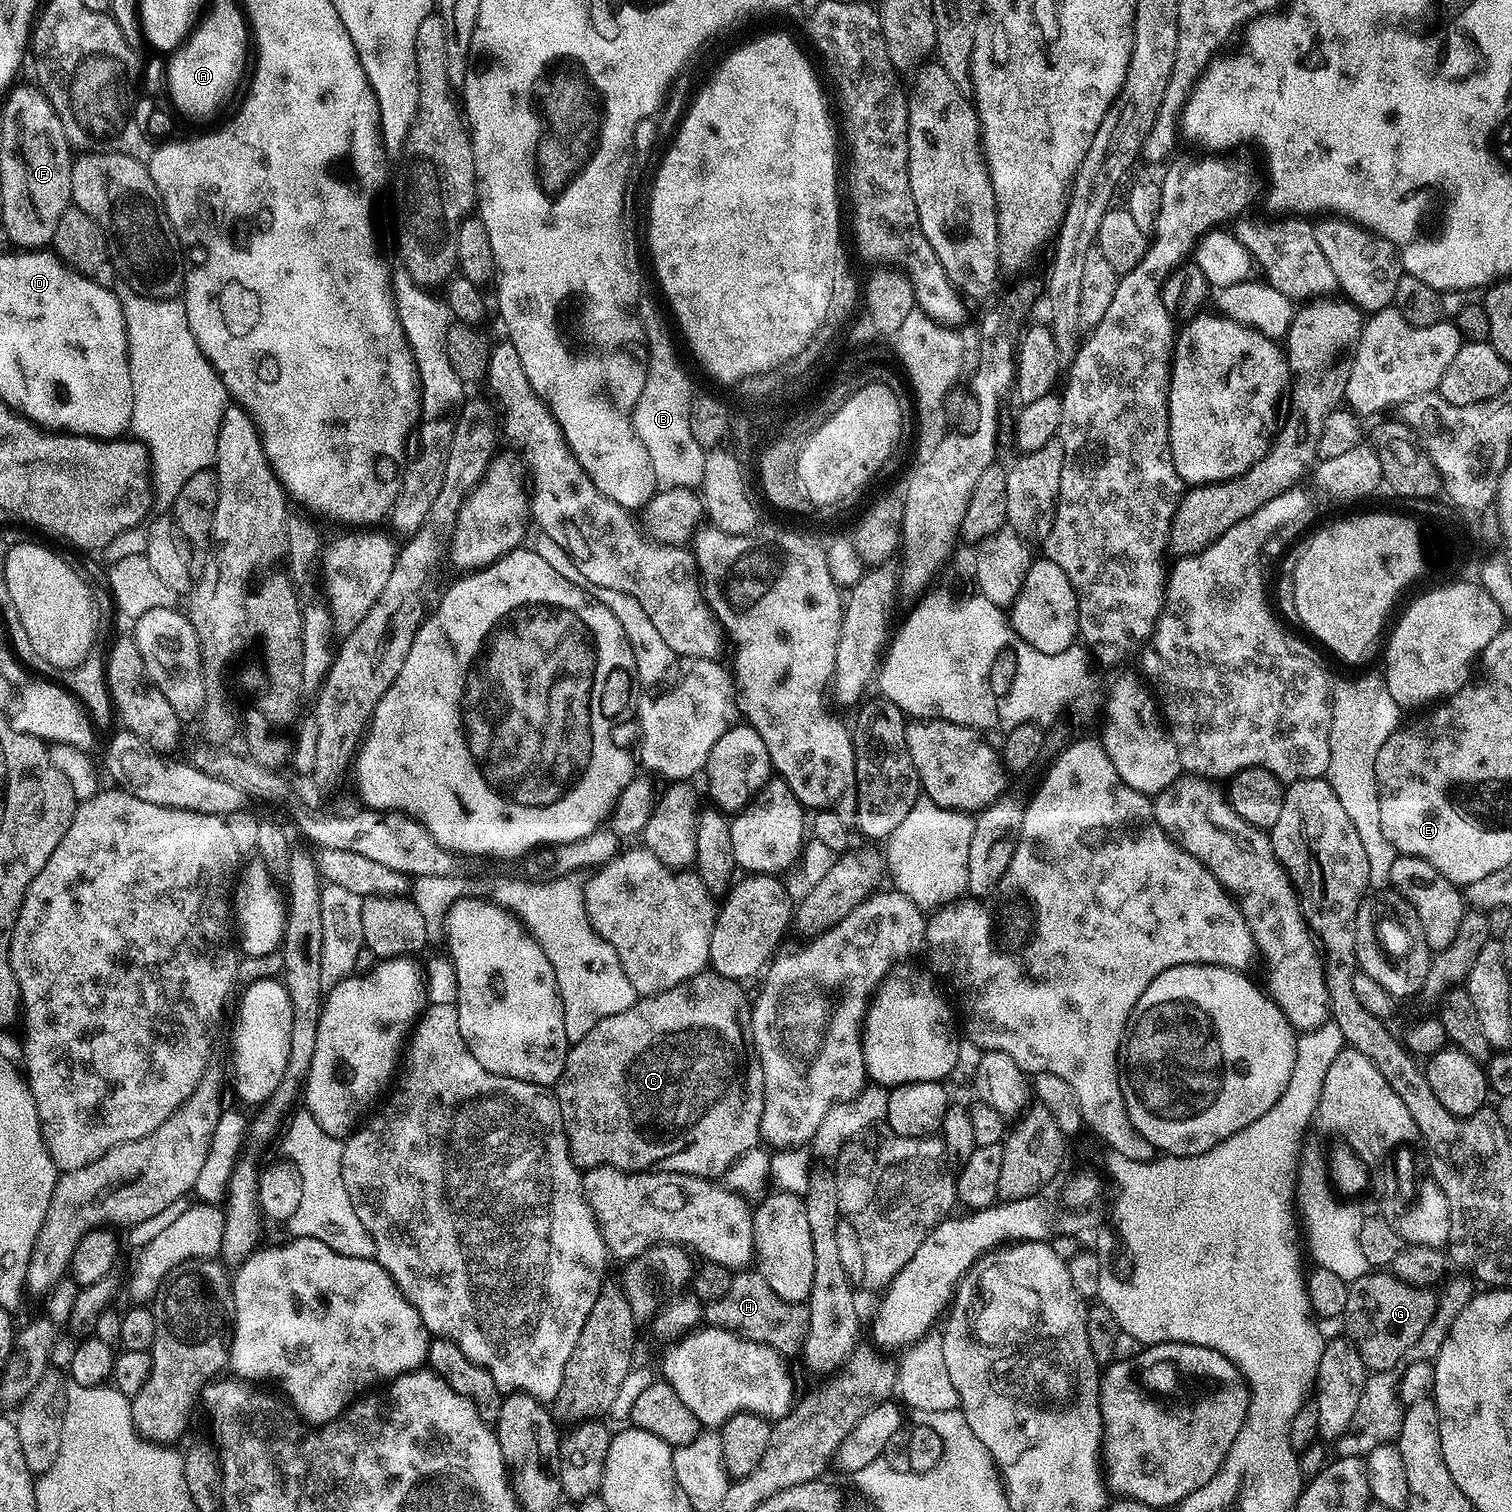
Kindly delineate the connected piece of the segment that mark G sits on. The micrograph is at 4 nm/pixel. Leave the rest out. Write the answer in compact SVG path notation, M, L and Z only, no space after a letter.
M1369 1270L1362 1278L1349 1283L1342 1323L1348 1327L1347 1339L1356 1345L1358 1354L1362 1354L1362 1362L1368 1367L1369 1373L1390 1372L1401 1367L1400 1359L1404 1360L1409 1355L1435 1317L1438 1296L1434 1293L1432 1288L1420 1288L1418 1285L1402 1282L1388 1270Z

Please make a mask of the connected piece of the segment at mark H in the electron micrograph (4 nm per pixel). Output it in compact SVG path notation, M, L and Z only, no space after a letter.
M759 1270L737 1271L730 1282L730 1290L726 1290L726 1294L713 1304L704 1304L702 1316L711 1327L732 1332L754 1344L764 1344L785 1358L801 1355L804 1339L810 1330L807 1307L804 1304L787 1304L778 1298Z

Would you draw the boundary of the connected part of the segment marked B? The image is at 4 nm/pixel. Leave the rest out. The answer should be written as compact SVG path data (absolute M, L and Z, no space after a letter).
M647 302L639 305L638 315L644 326L648 377L632 412L636 437L640 439L642 446L646 446L646 454L650 454L650 466L654 466L656 482L661 489L699 489L703 460L702 446L698 446L698 442L694 442L693 436L690 435L690 413L694 399L692 384L676 357L677 345L666 320L656 313L654 305Z

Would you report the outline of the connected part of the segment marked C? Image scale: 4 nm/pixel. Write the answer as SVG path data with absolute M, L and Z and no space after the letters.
M705 970L687 980L685 984L674 986L670 990L662 990L653 996L640 996L634 1002L634 1006L630 1006L630 1010L622 1010L622 1014L612 1014L610 1018L604 1018L602 1022L598 1022L598 1026L594 1026L594 1030L590 1030L590 1034L586 1034L586 1038L569 1047L566 1066L554 1085L554 1095L562 1110L568 1149L577 1168L587 1170L610 1166L623 1172L655 1170L720 1178L720 1175L723 1177L736 1161L761 1143L760 1127L764 1108L763 1070L755 1043L750 1039L753 1001L744 993L744 988L743 983Z

